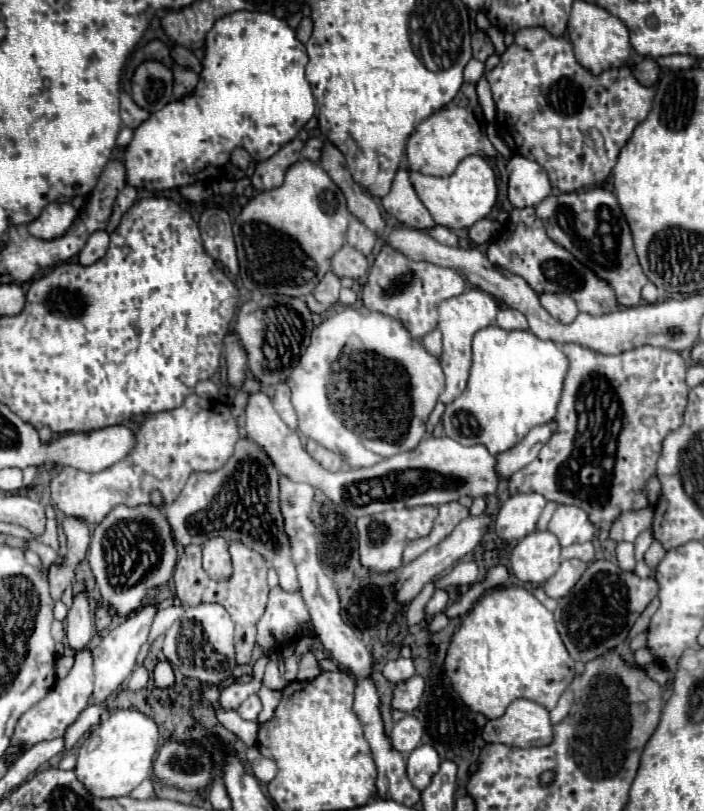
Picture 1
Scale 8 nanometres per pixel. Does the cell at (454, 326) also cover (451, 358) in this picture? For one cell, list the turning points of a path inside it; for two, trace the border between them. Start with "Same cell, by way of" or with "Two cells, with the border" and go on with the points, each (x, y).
Same cell, by way of (447, 345)

